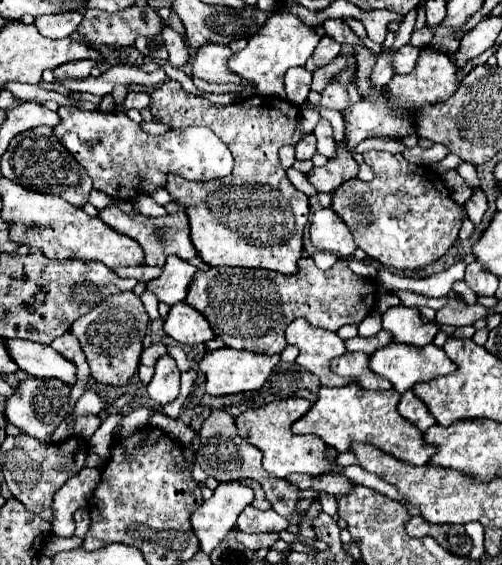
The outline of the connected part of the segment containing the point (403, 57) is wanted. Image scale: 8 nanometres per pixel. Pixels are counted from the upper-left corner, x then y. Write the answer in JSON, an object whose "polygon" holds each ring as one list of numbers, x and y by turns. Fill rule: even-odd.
{"polygon":[[410,44,402,46,394,54,394,62,392,62,392,64,396,64,396,74,408,74,408,72,412,72,412,68,416,66,418,54,420,54,420,48,414,48]]}

